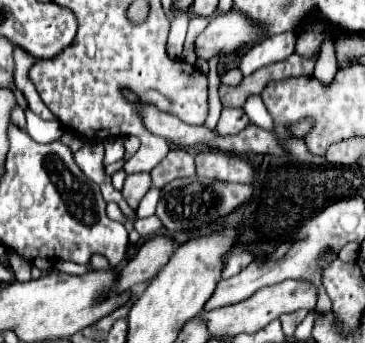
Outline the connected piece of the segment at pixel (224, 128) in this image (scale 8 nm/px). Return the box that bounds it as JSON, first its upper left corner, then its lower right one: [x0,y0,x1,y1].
[217,109,249,135]

